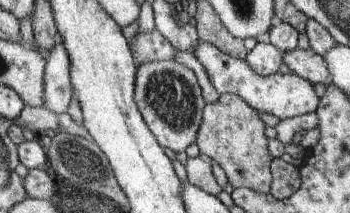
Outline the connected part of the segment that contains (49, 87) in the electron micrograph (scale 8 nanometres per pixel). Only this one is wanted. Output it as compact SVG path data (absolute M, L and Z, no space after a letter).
M59 34L55 47L50 52L46 66L46 82L43 86L45 92L43 106L56 114L66 113L73 95L71 60Z

